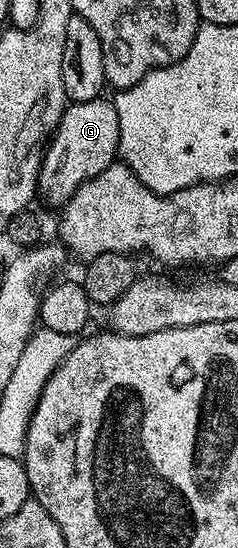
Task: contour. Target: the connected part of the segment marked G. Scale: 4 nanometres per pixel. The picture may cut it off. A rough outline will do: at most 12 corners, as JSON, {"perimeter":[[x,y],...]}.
{"perimeter":[[109,99],[67,103],[37,195],[65,206],[115,163]]}

